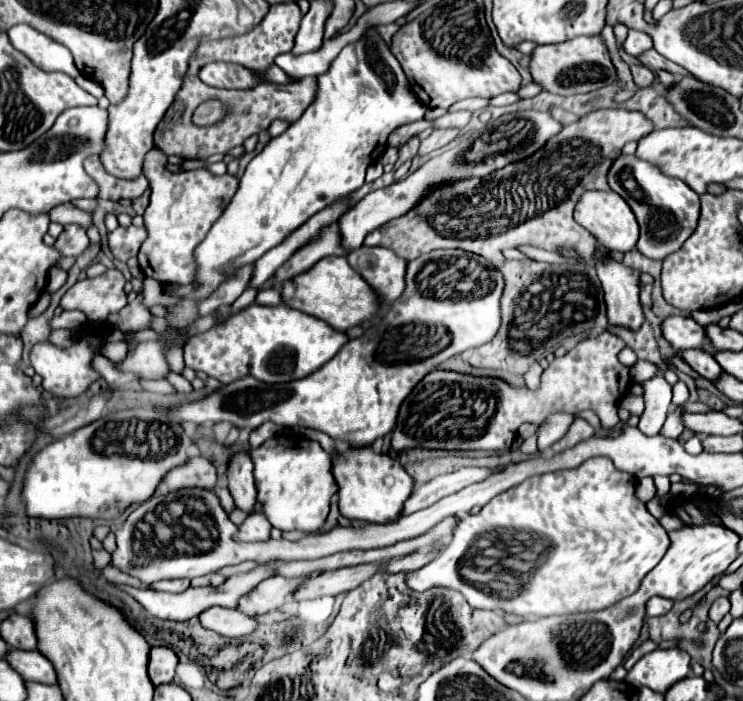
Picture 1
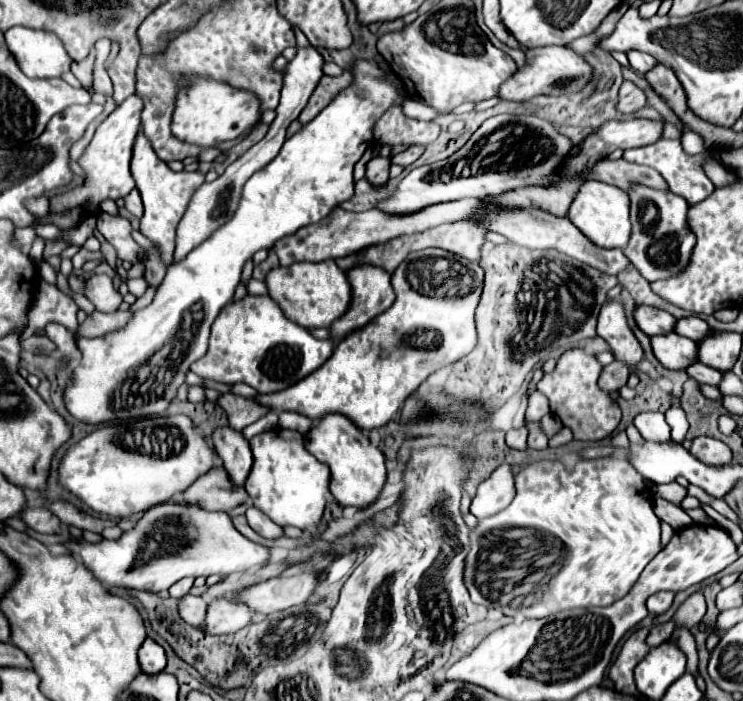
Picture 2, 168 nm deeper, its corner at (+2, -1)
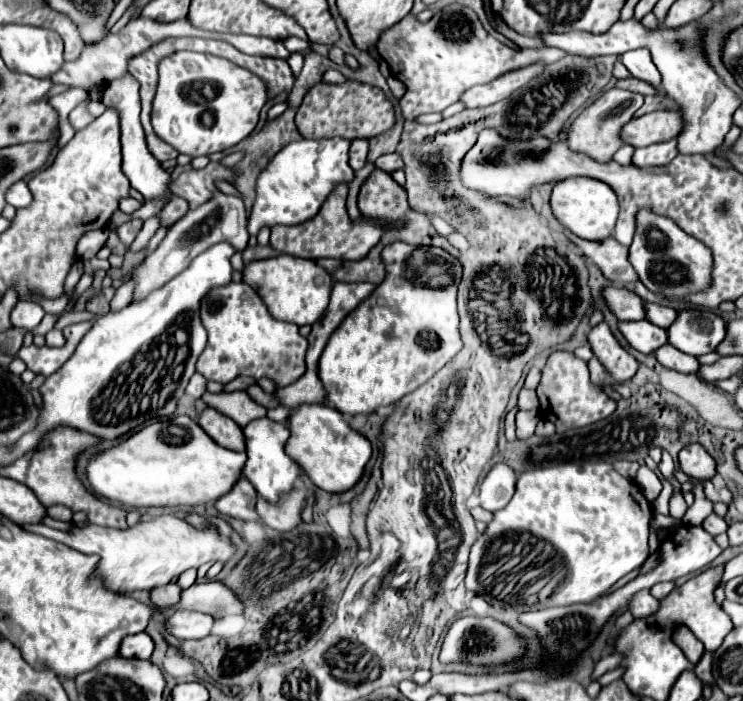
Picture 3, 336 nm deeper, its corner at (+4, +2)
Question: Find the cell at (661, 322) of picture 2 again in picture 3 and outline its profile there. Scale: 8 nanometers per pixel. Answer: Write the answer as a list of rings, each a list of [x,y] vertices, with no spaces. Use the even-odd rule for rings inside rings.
[[[607,286],[603,288],[603,300],[607,308],[617,316],[617,320],[631,322],[631,320],[645,320],[645,310],[641,304],[641,298],[627,290],[627,288],[617,288],[617,286]]]

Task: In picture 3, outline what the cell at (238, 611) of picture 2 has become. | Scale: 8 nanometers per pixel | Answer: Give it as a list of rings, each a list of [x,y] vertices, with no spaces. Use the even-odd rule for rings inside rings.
[[[177,610],[167,616],[165,630],[181,640],[191,638],[205,638],[211,632],[213,618],[201,612],[189,612],[189,610]]]

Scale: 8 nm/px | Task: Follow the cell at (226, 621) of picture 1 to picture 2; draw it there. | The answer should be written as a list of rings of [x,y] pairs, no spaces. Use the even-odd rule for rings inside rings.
[[[187,595],[179,603],[179,613],[189,625],[203,631],[203,617],[207,615],[207,601],[203,601],[203,597]]]

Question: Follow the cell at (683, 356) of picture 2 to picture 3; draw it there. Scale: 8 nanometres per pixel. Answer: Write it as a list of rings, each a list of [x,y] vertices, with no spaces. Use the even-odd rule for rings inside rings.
[[[647,320],[619,322],[619,332],[635,350],[643,354],[653,354],[659,346],[667,344],[667,332]]]

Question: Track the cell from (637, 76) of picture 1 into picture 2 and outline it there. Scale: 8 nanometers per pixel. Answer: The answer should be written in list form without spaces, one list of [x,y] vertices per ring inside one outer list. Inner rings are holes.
[[[625,81],[621,85],[621,91],[619,91],[617,109],[621,113],[633,113],[633,111],[637,111],[641,107],[645,107],[645,93],[643,93],[643,89],[639,89],[633,81]]]

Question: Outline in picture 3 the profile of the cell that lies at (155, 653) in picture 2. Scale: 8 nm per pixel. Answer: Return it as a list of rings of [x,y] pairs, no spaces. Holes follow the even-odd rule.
[[[141,632],[141,634],[133,634],[133,636],[125,636],[121,640],[121,656],[123,658],[151,658],[153,652],[153,640]]]

